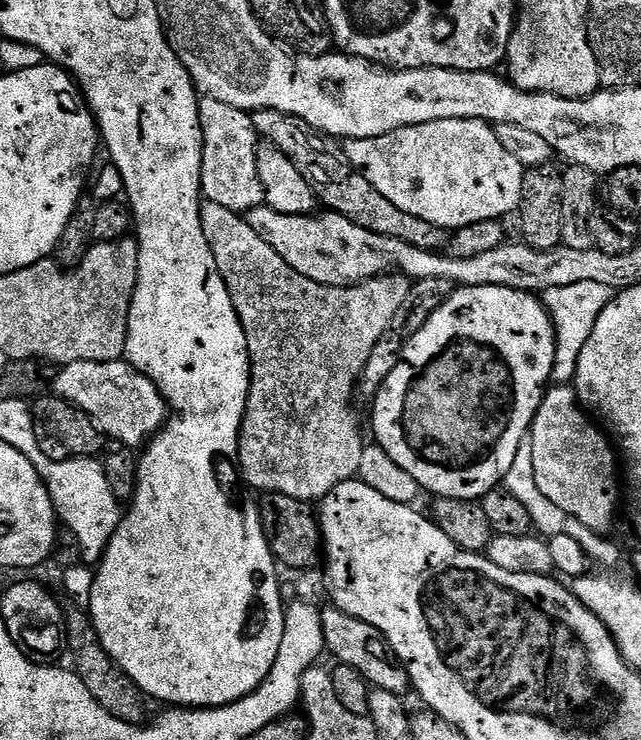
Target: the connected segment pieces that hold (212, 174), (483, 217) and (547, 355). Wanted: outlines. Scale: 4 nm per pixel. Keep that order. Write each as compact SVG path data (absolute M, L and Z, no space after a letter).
M200 96L202 126L202 174L200 191L209 204L226 206L226 210L247 214L264 204L262 178L258 178L258 146L261 141L254 130L251 115L241 108L226 106L218 98Z
M443 120L406 126L378 138L344 144L350 162L398 210L455 230L470 222L500 220L517 211L524 198L526 169L498 142L495 127L482 120Z
M474 286L473 288L457 287L448 300L430 314L430 318L404 345L400 353L398 366L390 370L390 378L380 387L372 404L372 432L375 443L380 445L406 474L418 482L425 493L433 492L436 498L454 498L455 500L479 501L490 490L501 487L504 479L508 477L510 466L514 466L514 458L518 450L529 435L532 423L536 417L536 411L544 400L544 393L549 387L552 378L552 367L556 361L556 327L552 324L552 315L544 307L543 299L539 295L523 292L522 290L510 290L506 286Z

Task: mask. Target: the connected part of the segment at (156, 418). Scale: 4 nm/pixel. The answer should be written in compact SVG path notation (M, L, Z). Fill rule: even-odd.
M127 359L65 364L55 373L51 391L81 408L108 440L117 440L133 450L143 449L164 427L170 415L168 403L156 383L132 367Z

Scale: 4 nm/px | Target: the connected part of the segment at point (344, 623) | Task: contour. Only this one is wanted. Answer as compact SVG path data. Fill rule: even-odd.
M328 606L328 609L325 607L320 617L325 649L330 656L332 652L336 664L345 664L358 670L358 674L362 674L362 678L366 678L372 688L390 690L390 694L401 698L407 697L407 692L410 692L407 667L396 657L390 642L377 628L346 614L335 606Z

